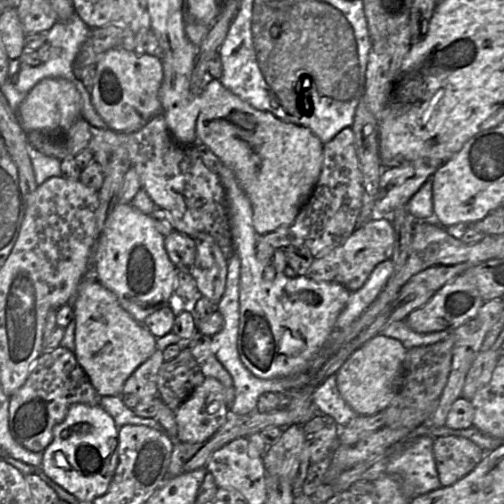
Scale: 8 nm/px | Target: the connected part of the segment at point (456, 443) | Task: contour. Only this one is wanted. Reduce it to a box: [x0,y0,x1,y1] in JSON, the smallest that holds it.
[434,435,489,487]

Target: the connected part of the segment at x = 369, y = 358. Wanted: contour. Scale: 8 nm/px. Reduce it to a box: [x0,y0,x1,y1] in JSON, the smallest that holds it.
[335,334,407,416]

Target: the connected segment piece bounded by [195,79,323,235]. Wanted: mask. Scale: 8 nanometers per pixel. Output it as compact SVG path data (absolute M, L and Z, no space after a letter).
M213 79L200 93L201 111L196 120L197 141L205 144L231 169L250 199L253 208L253 226L259 235L275 232L290 226L301 208L308 202L319 179L323 144L311 130L284 122L272 113L260 111Z

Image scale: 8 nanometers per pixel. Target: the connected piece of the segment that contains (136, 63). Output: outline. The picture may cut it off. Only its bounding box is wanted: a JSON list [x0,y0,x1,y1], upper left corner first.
[90,49,163,133]

